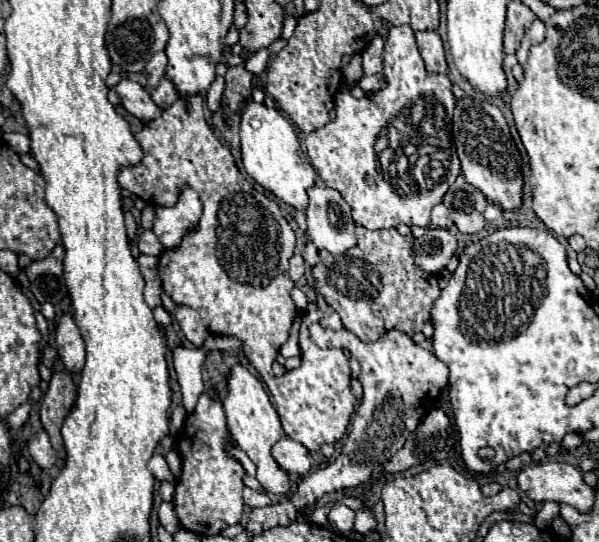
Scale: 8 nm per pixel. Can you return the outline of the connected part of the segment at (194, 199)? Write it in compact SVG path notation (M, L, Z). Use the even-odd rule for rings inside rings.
M184 186L180 200L176 206L170 208L156 208L154 216L154 232L160 238L164 248L174 248L180 244L182 236L196 226L202 212L202 204L198 194Z

